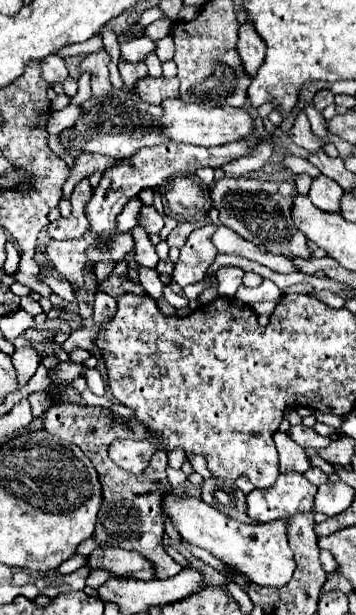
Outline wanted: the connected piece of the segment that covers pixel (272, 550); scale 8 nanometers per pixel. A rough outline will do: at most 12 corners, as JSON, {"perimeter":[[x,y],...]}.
{"perimeter":[[162,494],[186,542],[260,586],[296,562],[288,518],[242,524],[200,498]]}

